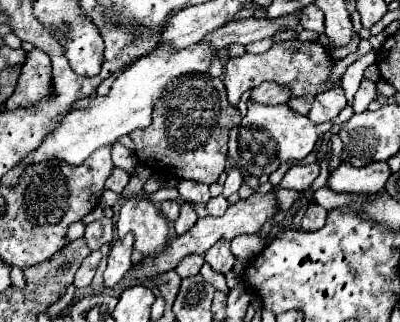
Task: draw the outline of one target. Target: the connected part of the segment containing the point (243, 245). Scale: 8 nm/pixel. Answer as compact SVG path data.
M241 235L241 237L235 237L231 241L231 251L237 259L241 261L249 261L253 259L255 255L259 255L265 247L265 237L261 235Z

